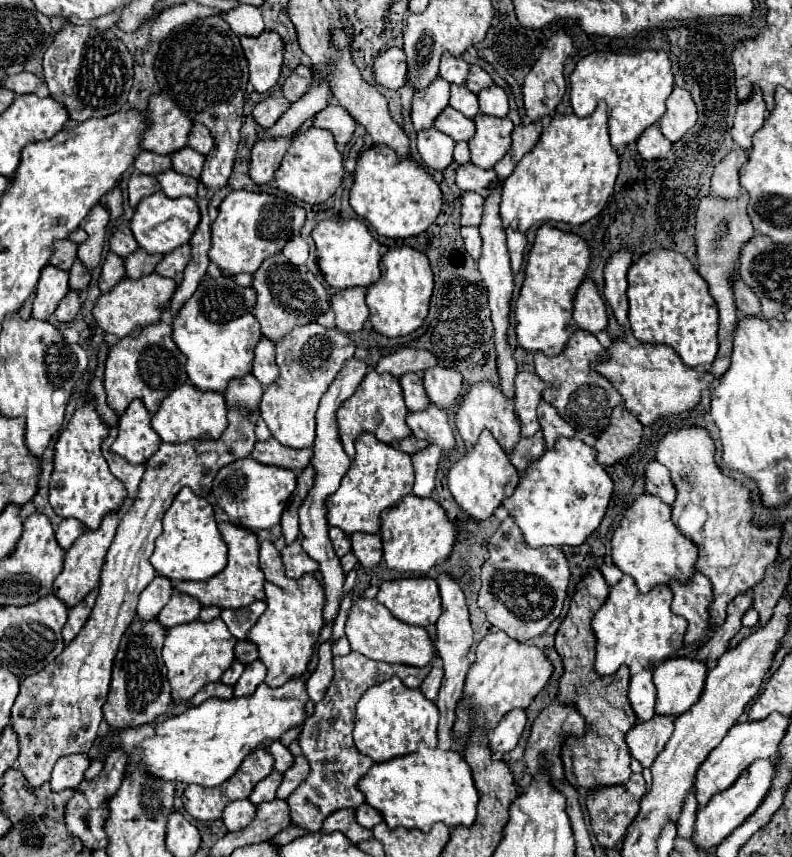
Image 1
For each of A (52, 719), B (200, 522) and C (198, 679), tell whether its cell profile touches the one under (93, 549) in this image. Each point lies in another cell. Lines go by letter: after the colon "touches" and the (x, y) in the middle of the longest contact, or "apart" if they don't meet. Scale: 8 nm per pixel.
A: touches (107, 550)
B: apart
C: apart

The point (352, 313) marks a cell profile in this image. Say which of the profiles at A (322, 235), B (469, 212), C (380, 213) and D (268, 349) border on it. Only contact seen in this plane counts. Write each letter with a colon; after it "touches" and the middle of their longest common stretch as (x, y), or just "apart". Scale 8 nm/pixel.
A: touches (349, 287)
B: apart
C: apart
D: apart

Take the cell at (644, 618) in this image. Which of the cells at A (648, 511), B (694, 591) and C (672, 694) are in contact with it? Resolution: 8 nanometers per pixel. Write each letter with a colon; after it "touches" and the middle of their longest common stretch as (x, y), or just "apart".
A: touches (637, 587)
B: touches (678, 614)
C: touches (661, 663)

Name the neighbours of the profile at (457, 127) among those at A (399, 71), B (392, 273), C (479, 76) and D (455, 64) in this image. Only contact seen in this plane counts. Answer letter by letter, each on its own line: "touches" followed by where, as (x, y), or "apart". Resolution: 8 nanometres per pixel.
A: apart
B: apart
C: apart
D: apart

